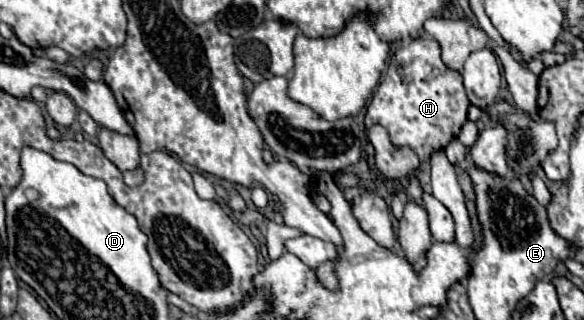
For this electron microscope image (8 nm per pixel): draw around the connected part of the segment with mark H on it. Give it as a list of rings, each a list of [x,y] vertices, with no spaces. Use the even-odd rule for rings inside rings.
[[[420,37],[404,45],[410,47],[400,51],[398,63],[392,61],[378,83],[364,115],[364,127],[368,131],[372,125],[382,125],[394,147],[410,147],[420,161],[430,161],[436,151],[444,149],[458,137],[466,123],[466,109],[470,101],[462,85],[462,75],[442,65],[438,43],[432,37]]]

